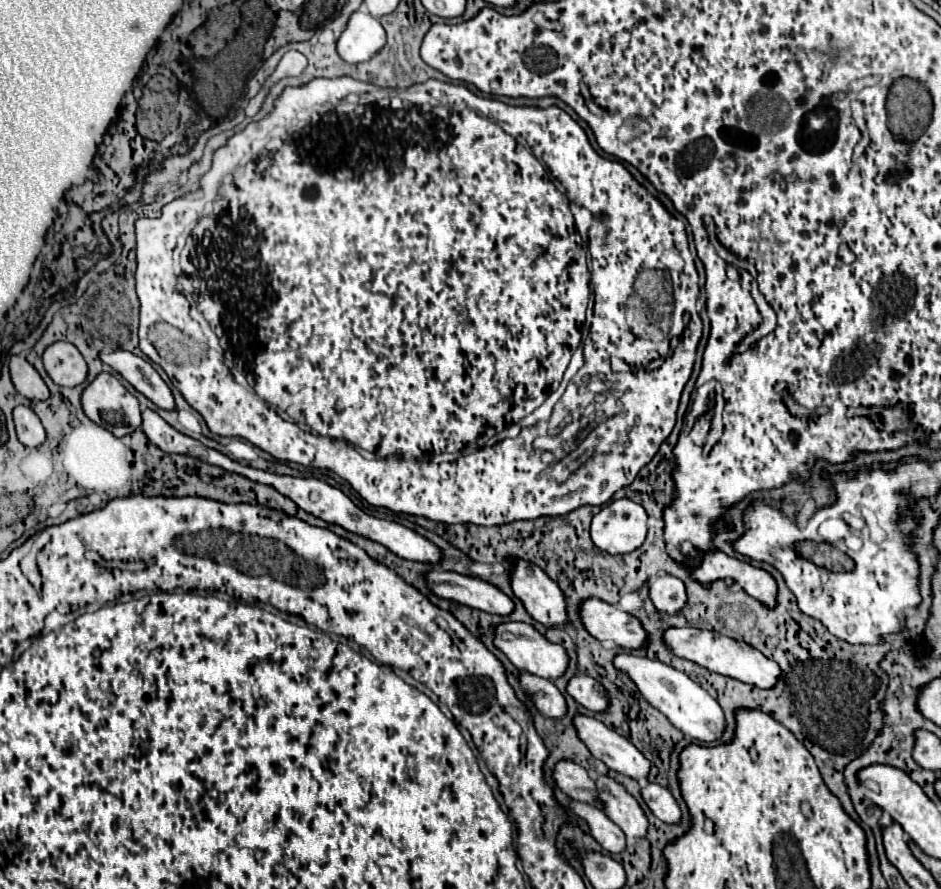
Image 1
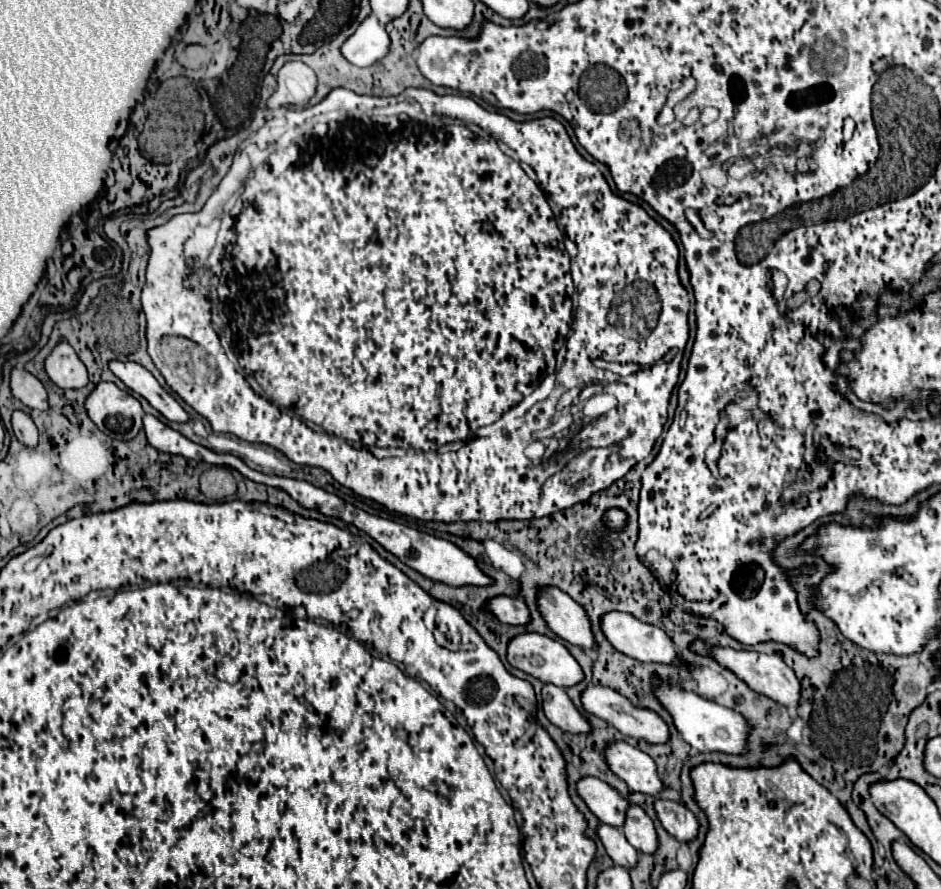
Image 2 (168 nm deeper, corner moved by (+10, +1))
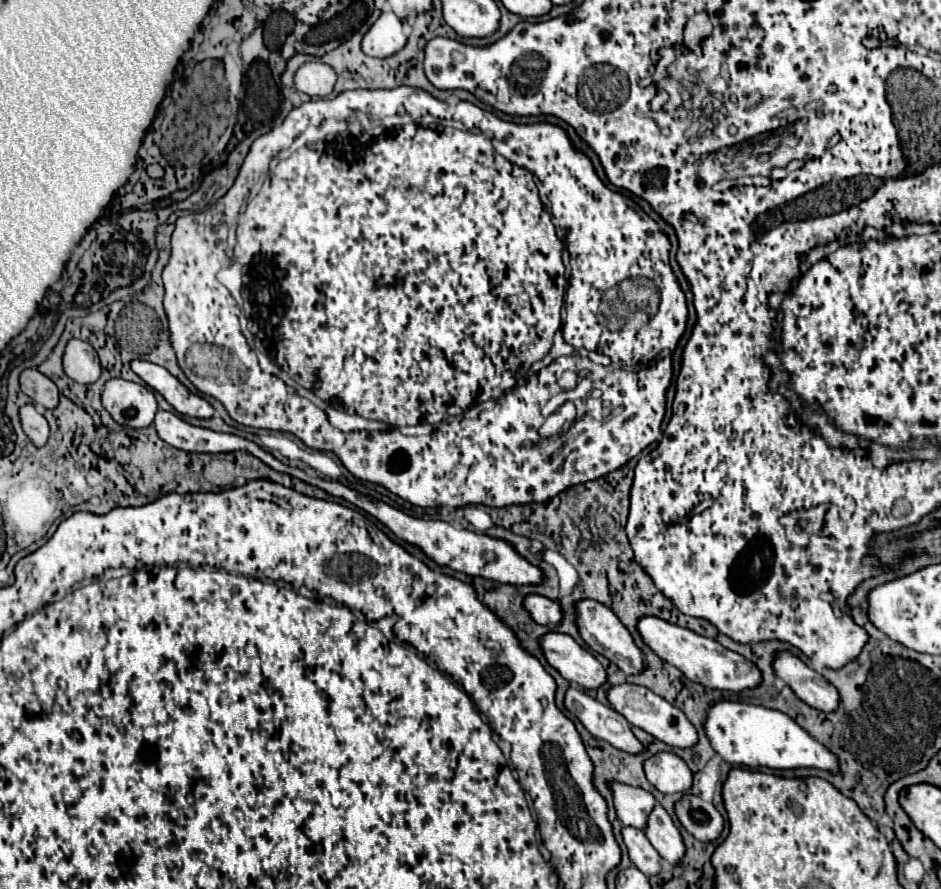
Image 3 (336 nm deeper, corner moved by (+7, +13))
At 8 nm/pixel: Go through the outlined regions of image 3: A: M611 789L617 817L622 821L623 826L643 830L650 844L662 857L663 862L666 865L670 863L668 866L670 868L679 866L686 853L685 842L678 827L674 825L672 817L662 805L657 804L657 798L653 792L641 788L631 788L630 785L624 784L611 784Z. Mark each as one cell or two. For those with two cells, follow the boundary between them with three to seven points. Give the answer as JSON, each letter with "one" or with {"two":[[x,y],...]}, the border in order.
{"A":{"two":[[657,804],[648,815],[648,822],[644,830]]}}

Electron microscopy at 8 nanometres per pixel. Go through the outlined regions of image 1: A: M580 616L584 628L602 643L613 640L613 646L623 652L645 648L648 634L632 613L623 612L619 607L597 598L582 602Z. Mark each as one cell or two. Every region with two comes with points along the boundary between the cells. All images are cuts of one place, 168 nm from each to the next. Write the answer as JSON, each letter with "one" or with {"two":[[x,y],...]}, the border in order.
{"A":"one"}

